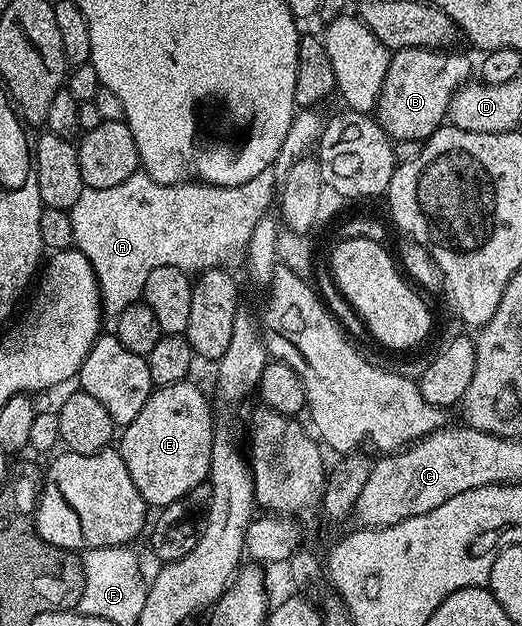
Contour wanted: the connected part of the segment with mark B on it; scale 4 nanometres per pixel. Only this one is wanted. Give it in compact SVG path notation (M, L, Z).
M418 46L408 50L396 50L392 53L389 72L385 72L385 84L381 84L379 103L375 105L373 111L379 126L385 131L388 138L396 143L416 142L416 144L419 144L430 138L433 131L438 130L448 121L447 109L453 100L453 96L473 74L473 62L471 66L470 60L465 55L454 54L455 52L451 48L442 50Z

